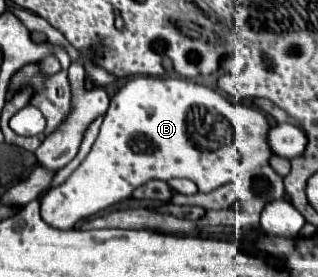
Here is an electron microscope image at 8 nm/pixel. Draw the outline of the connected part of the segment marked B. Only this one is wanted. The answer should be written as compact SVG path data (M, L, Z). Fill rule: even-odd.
M138 76L130 78L110 100L108 112L104 116L104 122L100 126L100 134L86 156L86 160L76 168L76 172L64 182L62 186L50 188L42 194L42 220L58 230L72 230L80 220L110 208L112 204L118 204L132 196L132 192L140 186L144 186L150 180L172 180L172 178L188 178L196 182L200 192L212 192L218 186L224 186L228 182L234 182L236 176L250 168L260 168L264 162L270 162L272 148L268 144L268 130L270 124L266 116L252 106L246 106L242 102L228 100L218 90L212 90L208 86L196 84L186 78L164 78L164 76ZM212 114L224 116L232 126L232 144L220 146L214 150L214 136L206 136L204 124L212 124Z

